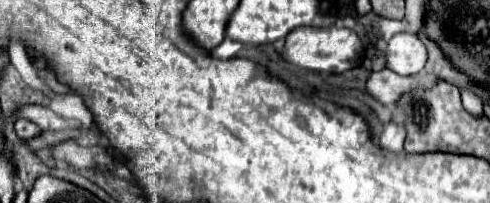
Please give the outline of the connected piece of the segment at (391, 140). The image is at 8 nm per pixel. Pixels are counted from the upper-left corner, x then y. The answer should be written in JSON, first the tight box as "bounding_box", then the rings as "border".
{"bounding_box":[379,123,405,153],"border":[[[387,123],[385,129],[383,129],[383,135],[379,139],[379,145],[387,151],[393,151],[393,153],[399,153],[403,149],[403,141],[405,141],[405,129],[403,129],[403,123]]]}

